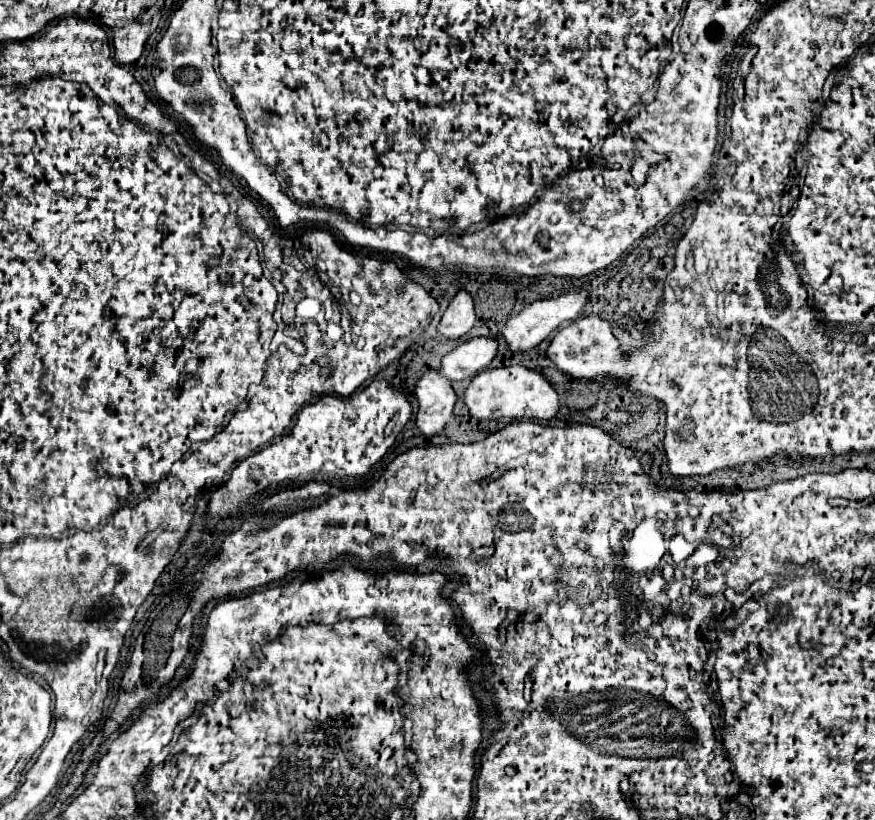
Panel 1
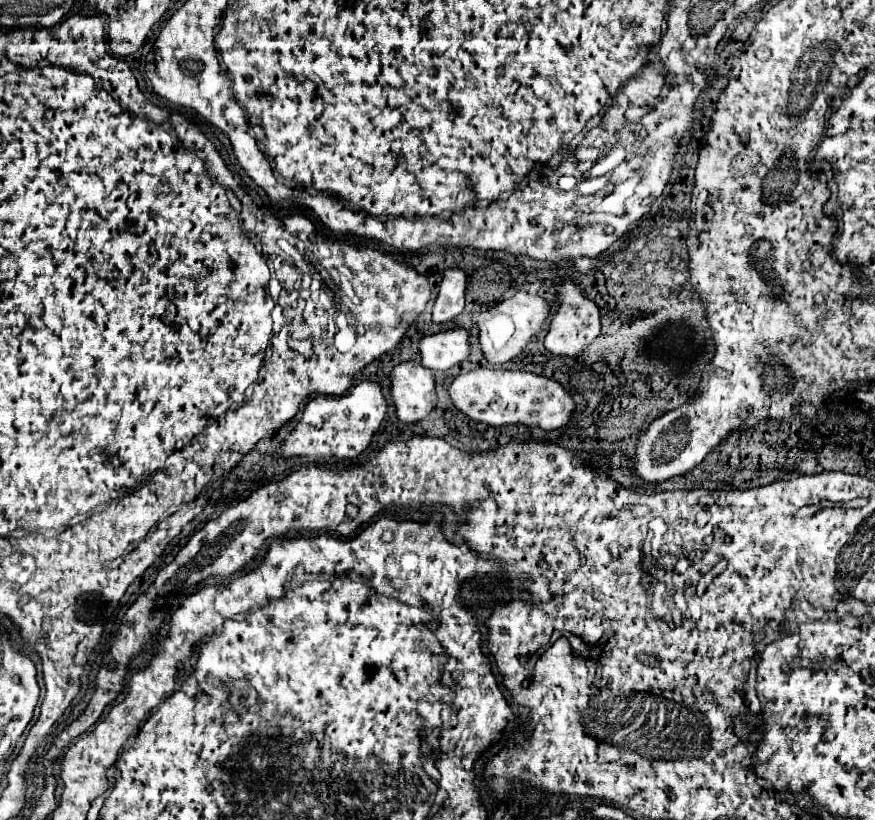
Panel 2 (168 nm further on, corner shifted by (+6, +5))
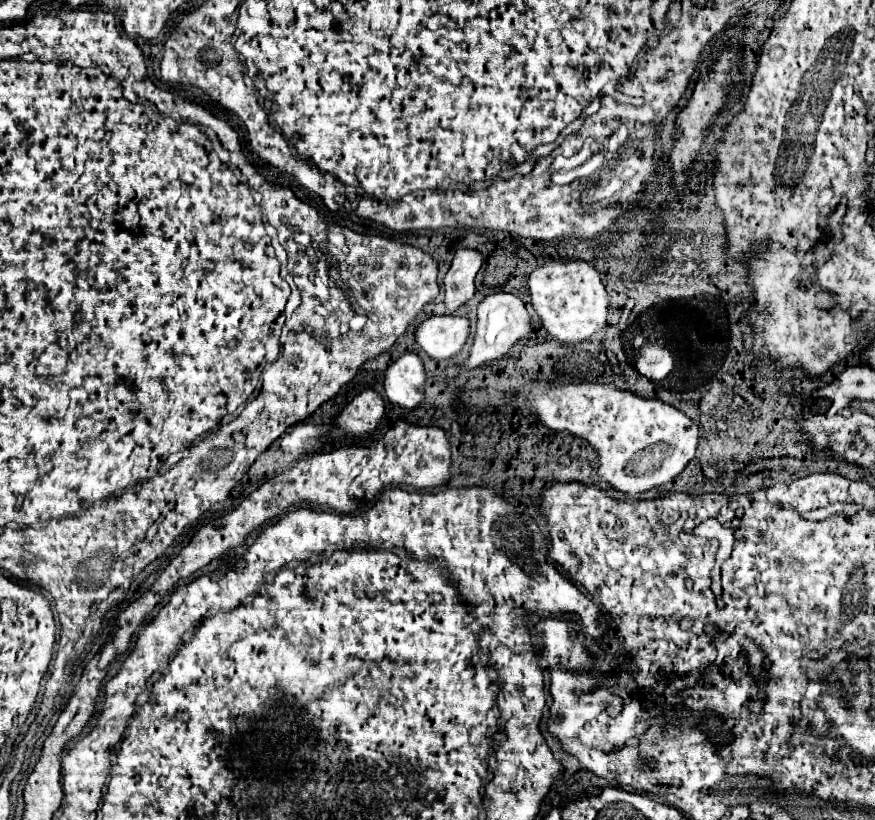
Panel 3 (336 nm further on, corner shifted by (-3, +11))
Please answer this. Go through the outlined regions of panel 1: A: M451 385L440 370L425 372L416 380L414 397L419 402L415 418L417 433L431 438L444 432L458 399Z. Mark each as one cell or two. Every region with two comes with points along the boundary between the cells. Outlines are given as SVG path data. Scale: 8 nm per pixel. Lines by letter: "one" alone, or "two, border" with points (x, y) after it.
A: one

